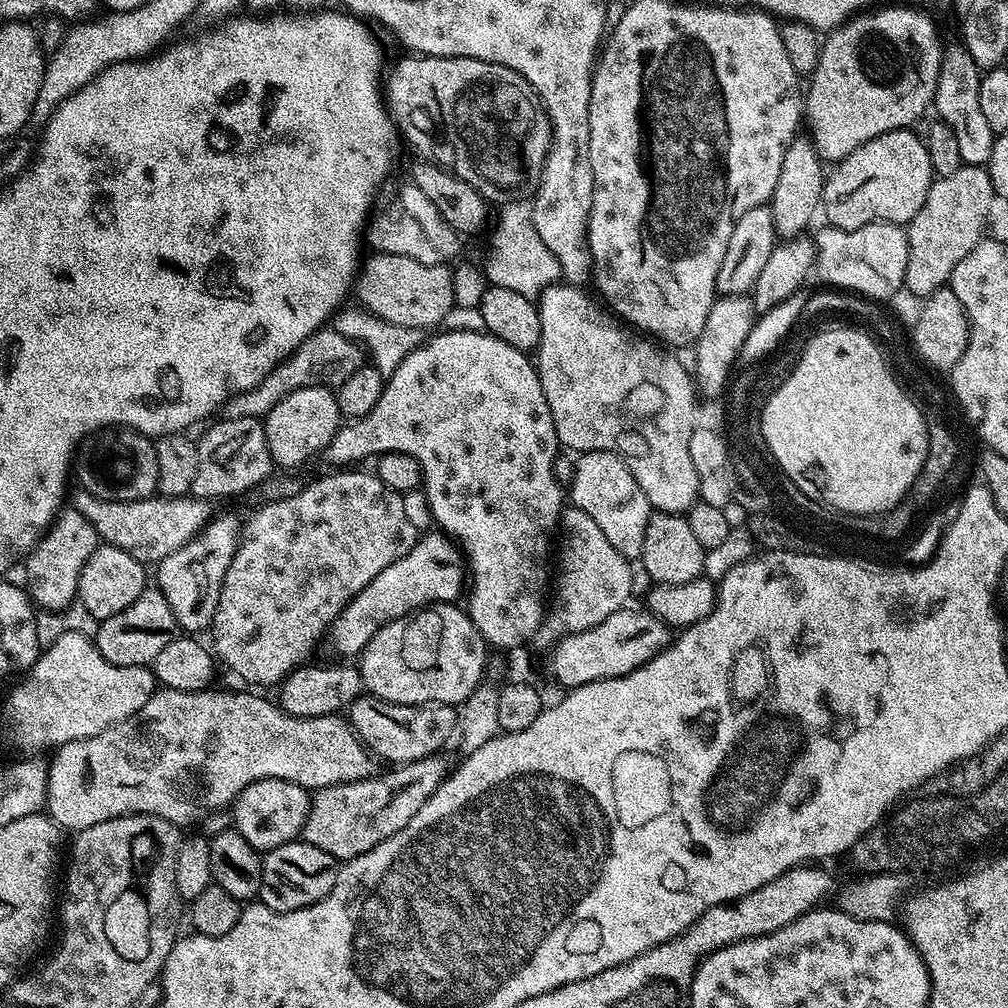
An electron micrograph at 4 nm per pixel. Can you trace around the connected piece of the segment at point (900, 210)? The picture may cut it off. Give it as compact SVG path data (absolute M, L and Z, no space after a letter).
M908 128L882 134L854 150L827 173L822 216L834 228L858 230L867 224L907 225L922 210L934 173L923 139Z

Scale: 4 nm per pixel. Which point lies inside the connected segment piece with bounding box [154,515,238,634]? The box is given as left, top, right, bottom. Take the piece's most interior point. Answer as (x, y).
(191, 578)

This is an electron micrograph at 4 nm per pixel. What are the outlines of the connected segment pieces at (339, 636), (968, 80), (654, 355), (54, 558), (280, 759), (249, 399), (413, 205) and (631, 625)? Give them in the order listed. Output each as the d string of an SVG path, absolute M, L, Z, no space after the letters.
M425 531L409 552L390 562L390 566L386 566L386 570L382 570L378 578L371 580L340 611L331 626L330 640L332 636L333 646L344 655L341 657L359 657L370 638L374 638L374 634L382 626L415 612L417 608L459 601L460 591L462 596L465 588L466 560L461 549L443 531Z
M945 43L942 51L946 54L946 60L940 60L938 70L938 82L936 83L936 99L934 112L939 119L954 130L958 137L958 147L962 153L964 164L987 165L992 153L992 141L994 134L990 126L986 126L986 118L982 114L982 106L978 102L978 86L982 69L970 58L970 54L964 48L963 43Z
M557 282L552 287L545 288L538 297L540 321L542 322L542 334L540 335L538 349L538 355L540 355L538 371L542 382L542 394L546 394L546 406L550 406L550 418L554 418L557 441L563 447L565 444L566 447L573 448L573 453L576 454L615 452L617 456L621 456L626 462L630 474L634 474L638 486L642 486L642 494L646 494L646 498L651 502L655 511L675 512L677 514L687 513L688 509L697 503L700 494L698 490L698 474L694 470L694 462L690 462L690 434L698 420L698 405L696 406L698 393L694 387L693 377L678 364L675 355L671 351L657 346L651 339L645 338L643 335L633 334L623 323L617 322L599 303L597 304L584 293L584 290L567 282Z
M73 510L61 511L22 564L24 576L28 579L26 591L33 605L49 613L61 613L70 607L78 596L78 578L82 578L82 566L86 566L90 554L94 554L101 543L94 526L82 514Z
M161 687L130 718L126 718L121 724L116 724L112 728L107 728L102 734L94 734L85 740L75 740L69 744L61 744L55 749L53 760L48 764L48 798L46 801L47 815L51 816L61 829L79 830L89 828L98 822L106 822L110 818L119 816L137 816L138 814L147 814L147 816L157 816L163 820L168 820L177 826L184 824L194 825L200 822L208 813L217 809L227 809L232 801L236 799L237 794L246 786L250 786L259 780L285 780L294 782L298 786L315 790L317 788L329 788L335 784L345 784L355 780L366 780L370 776L377 775L377 761L371 752L365 748L356 731L352 729L351 723L343 715L333 714L330 716L319 716L318 718L302 718L301 716L291 716L288 712L280 707L279 703L267 700L264 696L255 696L255 691L244 690L248 692L212 692L205 690L202 692L186 692L174 690L173 688Z
M332 326L322 327L314 334L310 334L310 338L303 340L292 352L292 355L287 356L274 370L270 370L270 374L266 374L266 378L262 378L262 382L258 386L231 396L222 406L223 419L254 418L263 421L264 417L270 414L270 410L274 410L274 406L278 406L278 402L282 402L282 398L286 398L286 394L294 394L294 390L310 386L335 390L340 387L342 382L346 382L346 378L350 378L350 374L354 374L354 370L365 367L365 364L365 349L357 341L344 337Z
M406 184L394 200L378 212L371 217L366 228L366 240L367 243L369 240L373 251L400 254L426 266L451 265L457 259L455 256L460 252L461 233L455 232L450 222L438 214L434 202L430 202L430 198L426 198L416 184Z
M628 606L619 608L610 614L610 618L606 618L606 622L598 622L598 626L590 626L581 632L569 632L553 647L557 648L552 652L552 672L564 690L630 674L668 647L668 625L650 611L631 612L630 609Z

